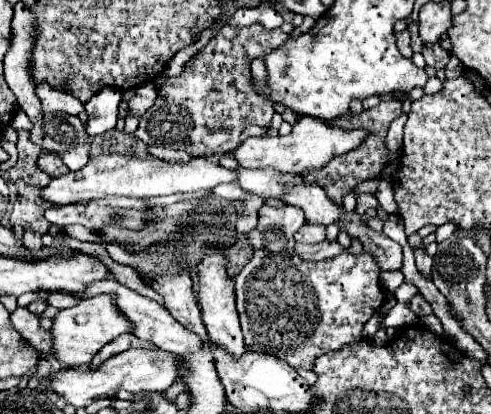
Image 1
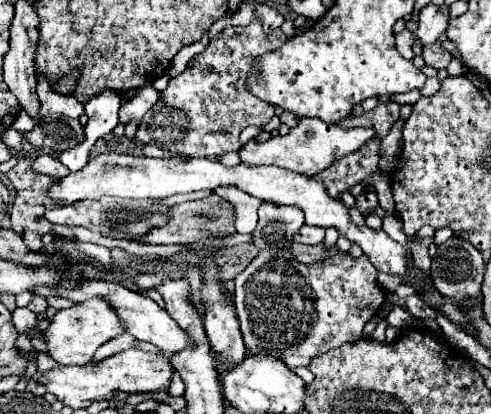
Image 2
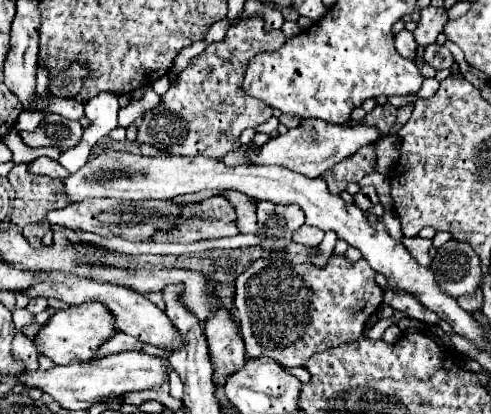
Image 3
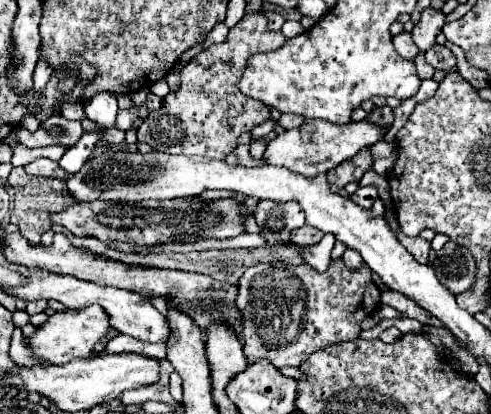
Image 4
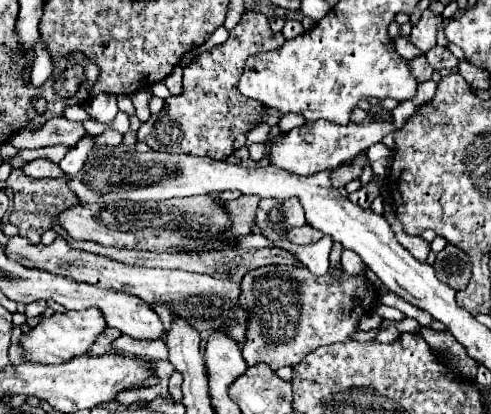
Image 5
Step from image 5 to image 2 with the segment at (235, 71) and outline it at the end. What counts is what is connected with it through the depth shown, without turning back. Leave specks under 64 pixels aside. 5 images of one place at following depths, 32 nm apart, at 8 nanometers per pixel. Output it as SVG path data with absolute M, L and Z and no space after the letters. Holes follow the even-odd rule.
M258 20L248 26L228 26L218 40L212 40L204 52L188 62L180 76L170 78L160 100L144 114L136 138L190 158L224 156L226 152L238 150L238 136L246 126L262 126L274 116L270 104L250 96L248 88L244 88L248 68L256 56L278 50L284 42L286 36L280 28L266 34Z

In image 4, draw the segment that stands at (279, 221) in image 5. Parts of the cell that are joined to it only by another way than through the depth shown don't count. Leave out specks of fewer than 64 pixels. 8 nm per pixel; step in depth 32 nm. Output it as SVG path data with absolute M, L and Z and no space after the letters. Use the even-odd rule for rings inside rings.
M260 200L254 216L260 226L260 234L268 236L268 240L286 240L288 230L304 226L304 210L294 200L284 204Z

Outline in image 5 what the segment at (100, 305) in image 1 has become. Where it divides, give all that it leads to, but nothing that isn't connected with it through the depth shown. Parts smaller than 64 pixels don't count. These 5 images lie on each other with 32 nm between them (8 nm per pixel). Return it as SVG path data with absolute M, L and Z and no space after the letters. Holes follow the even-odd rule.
M88 308L82 312L68 310L64 314L54 312L52 316L44 318L38 326L34 326L30 332L22 334L18 344L22 346L22 354L30 362L42 362L42 364L62 364L64 360L70 360L72 356L86 354L88 348L94 344L96 336L106 328L104 318L100 316L100 310Z

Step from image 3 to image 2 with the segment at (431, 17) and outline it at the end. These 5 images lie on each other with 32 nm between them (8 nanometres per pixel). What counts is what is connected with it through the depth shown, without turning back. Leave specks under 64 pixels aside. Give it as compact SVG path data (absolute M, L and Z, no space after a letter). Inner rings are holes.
M428 4L420 10L420 22L416 30L416 40L426 46L434 44L438 36L448 28L448 8L446 6L434 6Z

